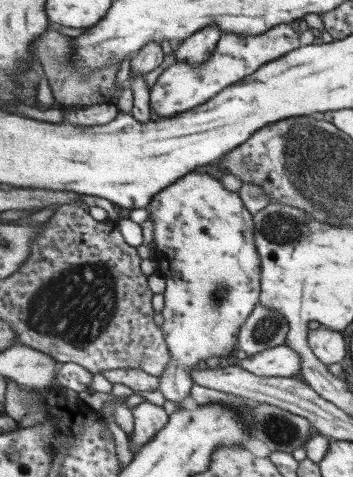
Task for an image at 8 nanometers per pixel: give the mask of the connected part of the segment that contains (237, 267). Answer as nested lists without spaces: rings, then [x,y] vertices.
[[[191,172],[156,195],[148,209],[157,245],[157,272],[166,280],[161,328],[174,360],[161,376],[160,391],[166,399],[179,404],[191,396],[195,383],[192,370],[200,362],[230,356],[238,349],[242,325],[262,300],[262,259],[256,244],[255,215],[244,204],[239,191],[227,190],[220,178]]]

